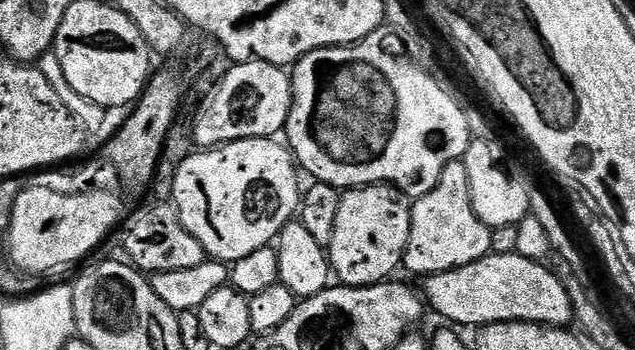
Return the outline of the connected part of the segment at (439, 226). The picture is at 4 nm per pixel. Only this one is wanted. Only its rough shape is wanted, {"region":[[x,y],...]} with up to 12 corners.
{"region":[[464,162],[416,196],[404,270],[438,275],[492,252]]}

